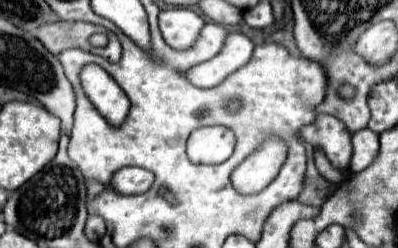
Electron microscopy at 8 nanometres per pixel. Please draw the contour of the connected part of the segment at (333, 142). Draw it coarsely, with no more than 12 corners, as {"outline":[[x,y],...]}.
{"outline":[[317,115],[298,136],[335,169],[349,169],[351,133],[337,117]]}

